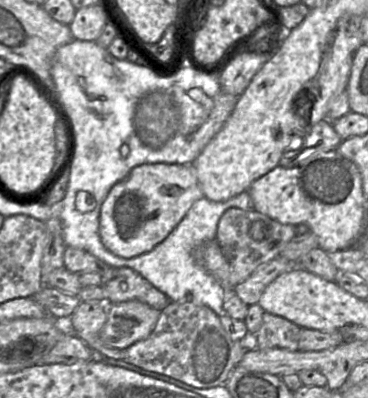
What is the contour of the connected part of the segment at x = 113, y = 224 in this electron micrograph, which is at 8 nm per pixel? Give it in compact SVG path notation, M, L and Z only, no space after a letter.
M192 164L137 166L111 188L101 206L101 242L111 253L125 259L147 253L168 237L192 205L202 197L203 192Z

